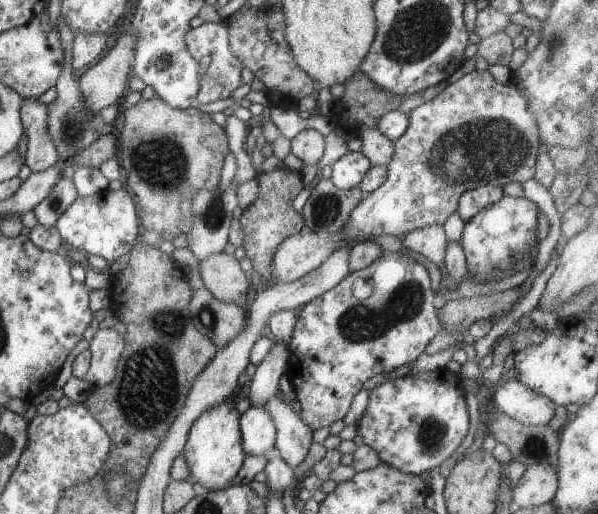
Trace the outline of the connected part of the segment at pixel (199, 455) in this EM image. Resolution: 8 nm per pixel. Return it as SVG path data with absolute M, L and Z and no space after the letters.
M221 400L215 406L203 410L191 423L181 449L189 470L190 478L187 480L201 484L205 491L225 488L233 480L246 457L245 452L241 450L241 438L239 438L239 414L233 405L227 400Z

